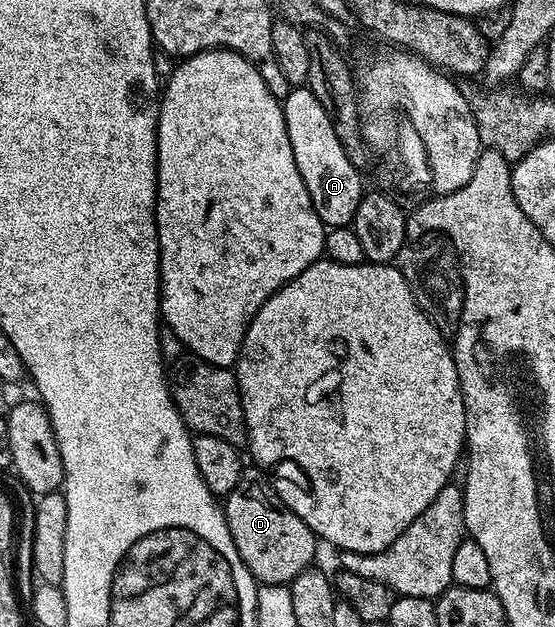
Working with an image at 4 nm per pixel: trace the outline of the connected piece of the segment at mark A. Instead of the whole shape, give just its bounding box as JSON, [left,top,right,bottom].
[282,85,366,228]

